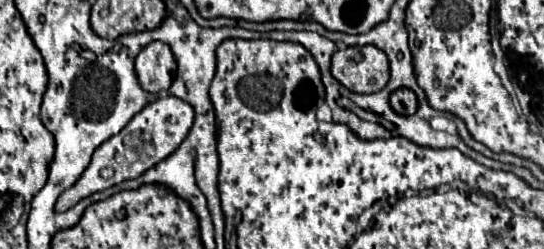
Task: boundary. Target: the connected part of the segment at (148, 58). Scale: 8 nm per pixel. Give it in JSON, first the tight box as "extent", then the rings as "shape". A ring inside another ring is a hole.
{"extent":[135,42,177,94],"shape":[[[165,42],[147,44],[135,58],[135,72],[139,84],[147,92],[157,94],[169,90],[175,70],[177,70],[177,62],[173,58],[171,48]]]}

